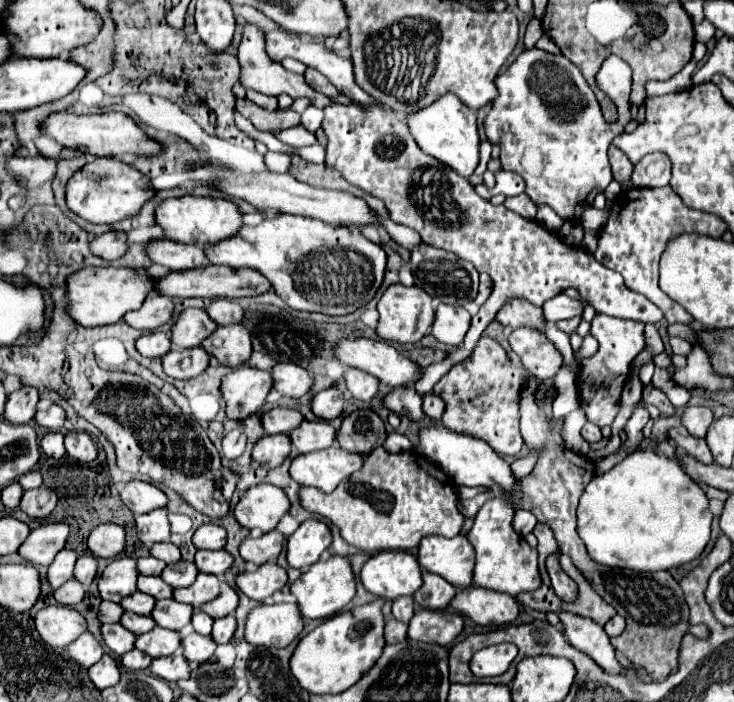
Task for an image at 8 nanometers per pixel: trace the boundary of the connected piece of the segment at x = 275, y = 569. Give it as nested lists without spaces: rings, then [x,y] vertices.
[[[267,562],[267,564],[261,564],[257,570],[253,572],[241,572],[235,580],[237,588],[249,596],[251,600],[265,600],[269,598],[273,592],[281,590],[287,582],[287,572],[277,566],[275,562]]]

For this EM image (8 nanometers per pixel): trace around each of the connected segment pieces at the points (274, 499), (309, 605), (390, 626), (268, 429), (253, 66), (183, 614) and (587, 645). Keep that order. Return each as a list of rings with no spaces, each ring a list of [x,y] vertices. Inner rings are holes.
[[[259,484],[257,488],[249,488],[245,496],[235,506],[235,520],[251,530],[259,528],[269,532],[277,526],[281,516],[289,510],[289,500],[281,488],[273,488],[273,484]]]
[[[331,556],[325,562],[315,562],[307,572],[301,574],[299,580],[291,584],[291,594],[297,598],[299,612],[303,618],[329,618],[341,608],[345,608],[355,596],[355,578],[351,572],[351,564],[343,556]]]
[[[387,620],[385,622],[385,642],[387,644],[397,644],[407,638],[407,624],[399,620]]]
[[[273,408],[265,414],[261,414],[261,424],[265,434],[287,434],[289,430],[297,428],[297,424],[303,422],[303,414],[295,408]]]
[[[245,24],[245,28],[243,28],[243,38],[239,44],[239,64],[241,64],[241,86],[245,90],[257,90],[257,92],[263,92],[269,96],[279,96],[279,94],[289,94],[293,98],[299,98],[299,96],[311,98],[313,96],[317,108],[325,108],[329,104],[329,98],[315,92],[305,82],[303,74],[293,74],[293,72],[285,70],[279,62],[269,60],[269,56],[265,52],[265,34],[257,24]]]
[[[173,598],[157,600],[151,612],[157,626],[167,628],[167,630],[177,630],[177,632],[191,622],[191,614],[193,614],[193,608],[189,604],[181,604]]]
[[[559,612],[557,616],[563,624],[563,634],[567,636],[571,646],[589,654],[605,672],[609,674],[621,672],[619,662],[615,658],[615,650],[603,626],[597,626],[593,620],[577,616],[573,612]]]

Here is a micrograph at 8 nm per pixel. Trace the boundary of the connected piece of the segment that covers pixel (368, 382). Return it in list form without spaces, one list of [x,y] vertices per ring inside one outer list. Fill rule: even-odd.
[[[347,370],[343,374],[347,390],[353,394],[355,400],[361,402],[371,402],[371,398],[377,394],[379,388],[379,380],[369,376],[367,372],[359,372],[359,370]]]

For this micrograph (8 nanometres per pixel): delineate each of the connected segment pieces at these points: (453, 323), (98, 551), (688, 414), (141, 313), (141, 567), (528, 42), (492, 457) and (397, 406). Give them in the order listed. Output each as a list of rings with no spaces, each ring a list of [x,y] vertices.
[[[439,304],[431,324],[431,334],[447,346],[459,346],[469,330],[469,320],[471,316],[463,306]]]
[[[99,524],[91,530],[87,548],[95,558],[113,558],[125,548],[125,530],[117,524]]]
[[[687,406],[681,418],[683,426],[697,438],[703,438],[707,434],[713,420],[715,420],[713,410],[707,406]]]
[[[153,294],[149,296],[149,300],[145,300],[145,304],[139,310],[127,312],[123,316],[123,322],[127,322],[131,328],[137,330],[157,330],[159,326],[171,320],[171,314],[173,314],[171,298]]]
[[[153,556],[147,558],[137,558],[137,572],[143,576],[159,576],[163,572],[165,564]]]
[[[533,18],[531,22],[529,22],[529,26],[527,26],[527,32],[525,32],[525,48],[533,48],[535,46],[535,42],[543,36],[543,30],[541,30],[541,26],[539,26],[541,22],[537,20],[537,18]]]
[[[431,424],[431,426],[421,426],[419,428],[419,446],[417,446],[417,450],[427,460],[437,464],[455,484],[491,488],[489,494],[477,496],[475,500],[465,500],[465,503],[460,506],[460,512],[465,518],[475,518],[477,510],[487,500],[499,496],[501,490],[507,492],[507,494],[513,494],[513,490],[517,490],[517,486],[515,486],[517,478],[513,476],[509,464],[497,452],[493,452],[493,448],[489,448],[489,444],[485,444],[485,440],[477,440],[475,436],[465,436],[465,434],[453,432],[449,428],[443,428],[443,424]]]
[[[391,388],[391,392],[383,396],[383,402],[395,414],[403,414],[413,420],[423,418],[423,398],[415,388]]]

